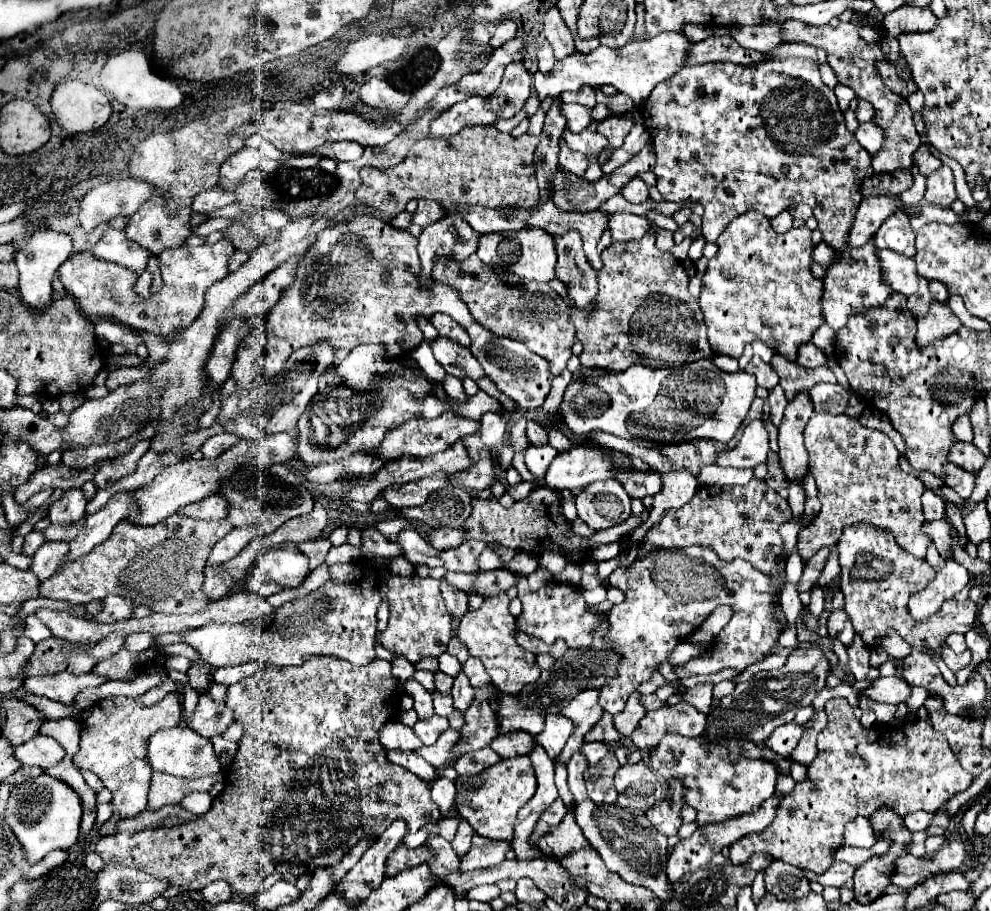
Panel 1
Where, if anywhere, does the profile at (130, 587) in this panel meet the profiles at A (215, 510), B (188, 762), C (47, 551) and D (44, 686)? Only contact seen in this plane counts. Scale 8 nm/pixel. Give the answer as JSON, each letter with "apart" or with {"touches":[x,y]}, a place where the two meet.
{"A":{"touches":[200,519]},"B":"apart","C":{"touches":[52,574]},"D":"apart"}

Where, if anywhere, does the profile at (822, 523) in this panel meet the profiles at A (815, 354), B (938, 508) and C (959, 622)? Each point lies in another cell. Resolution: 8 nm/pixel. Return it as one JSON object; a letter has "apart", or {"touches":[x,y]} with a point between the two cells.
{"A":"apart","B":{"touches":[921,506]},"C":{"touches":[881,530]}}

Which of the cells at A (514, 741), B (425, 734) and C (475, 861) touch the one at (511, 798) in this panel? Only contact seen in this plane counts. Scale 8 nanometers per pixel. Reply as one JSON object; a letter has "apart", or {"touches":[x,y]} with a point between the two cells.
{"A":{"touches":[515,756]},"B":"apart","C":{"touches":[502,840]}}

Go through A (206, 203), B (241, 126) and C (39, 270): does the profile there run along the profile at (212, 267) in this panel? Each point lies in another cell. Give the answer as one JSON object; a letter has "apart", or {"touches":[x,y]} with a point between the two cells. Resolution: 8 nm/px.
{"A":"apart","B":{"touches":[171,248]},"C":{"touches":[63,263]}}

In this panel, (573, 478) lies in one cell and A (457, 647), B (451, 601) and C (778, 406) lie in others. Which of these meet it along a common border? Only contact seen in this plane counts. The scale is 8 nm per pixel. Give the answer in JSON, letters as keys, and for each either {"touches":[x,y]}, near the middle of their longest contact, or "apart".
{"A":"apart","B":"apart","C":"apart"}

